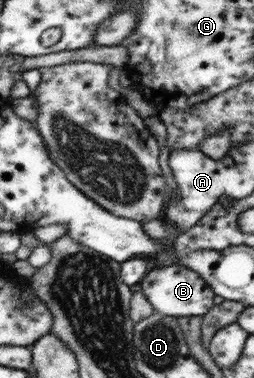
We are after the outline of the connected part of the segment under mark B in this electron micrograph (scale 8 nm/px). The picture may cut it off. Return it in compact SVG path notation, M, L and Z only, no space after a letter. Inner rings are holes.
M172 264L162 269L152 268L151 270L142 279L140 285L154 311L175 318L190 317L190 315L204 316L214 306L214 290L192 269L184 265Z

